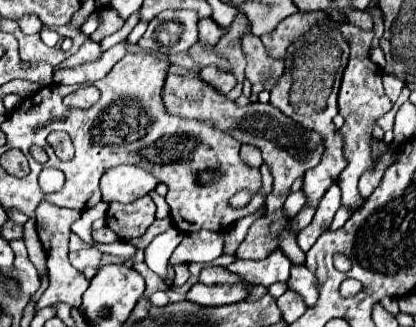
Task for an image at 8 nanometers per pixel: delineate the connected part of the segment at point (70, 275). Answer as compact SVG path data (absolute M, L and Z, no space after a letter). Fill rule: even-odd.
M41 201L39 207L35 209L35 227L37 227L37 233L39 233L39 241L47 251L47 267L49 267L49 287L45 289L45 293L41 295L37 302L37 311L56 303L67 303L67 305L71 305L75 309L81 307L81 297L83 297L85 289L89 287L89 281L67 259L71 223L77 221L79 217L81 217L81 211L63 209L63 207L57 207L57 205L47 203L47 201Z

